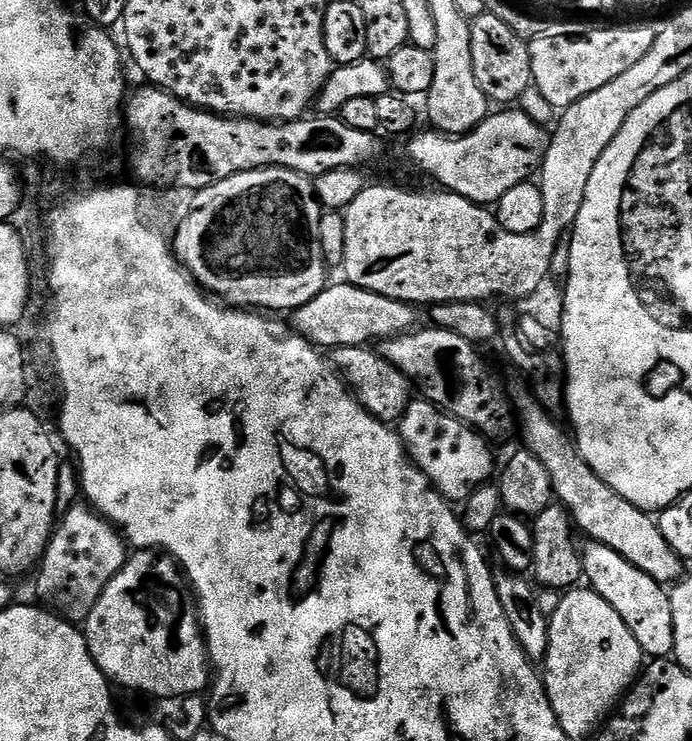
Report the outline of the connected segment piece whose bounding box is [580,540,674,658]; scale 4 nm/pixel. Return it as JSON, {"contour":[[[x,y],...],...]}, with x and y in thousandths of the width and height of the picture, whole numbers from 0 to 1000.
{"contour":[[[850,729],[845,735],[838,740],[838,752],[848,792],[893,823],[893,834],[910,845],[910,856],[916,856],[922,872],[928,872],[932,887],[970,887],[974,881],[974,823],[967,795],[905,758],[893,742],[882,742],[882,737],[870,737],[870,731],[857,729]]]}

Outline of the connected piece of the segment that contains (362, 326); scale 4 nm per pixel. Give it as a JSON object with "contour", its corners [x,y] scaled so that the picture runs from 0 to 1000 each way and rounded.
{"contour":[[[501,381],[490,382],[475,382],[447,410],[421,422],[421,441],[447,464],[455,464],[464,471],[474,470],[473,472],[517,470],[561,459],[566,453],[582,453],[603,441],[603,417],[597,412],[540,397]]]}

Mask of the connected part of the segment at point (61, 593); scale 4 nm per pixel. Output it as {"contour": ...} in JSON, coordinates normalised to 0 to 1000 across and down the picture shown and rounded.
{"contour":[[[110,677],[85,698],[51,773],[56,814],[90,835],[120,843],[156,787],[176,769],[182,754],[179,740],[182,730],[163,709],[134,691],[126,679]]]}

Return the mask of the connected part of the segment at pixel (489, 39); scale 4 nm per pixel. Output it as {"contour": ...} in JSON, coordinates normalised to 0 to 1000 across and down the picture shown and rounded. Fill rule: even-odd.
{"contour":[[[701,15],[679,27],[679,80],[685,82],[685,105],[691,105],[697,127],[712,142],[744,142],[756,123],[770,115],[763,55],[749,50],[711,16]]]}

